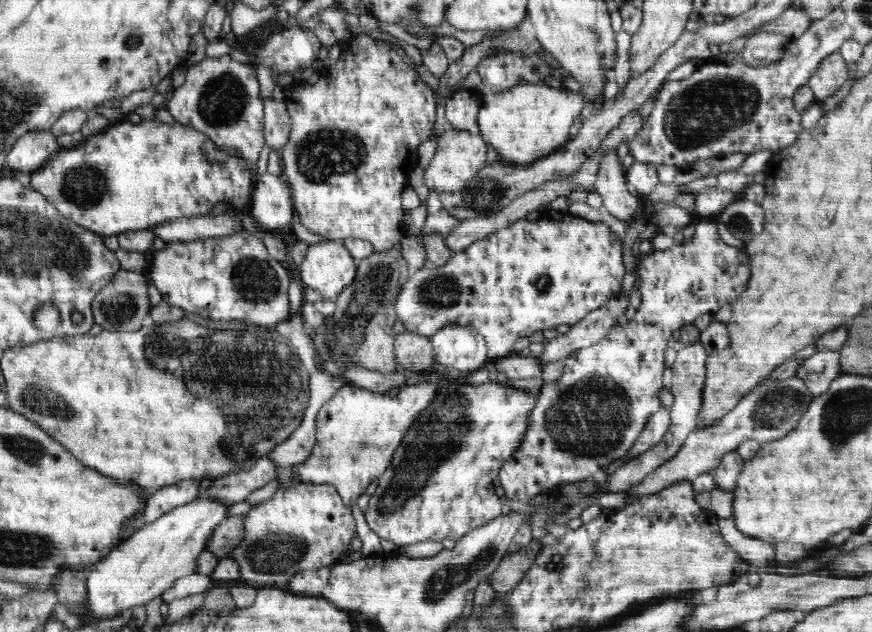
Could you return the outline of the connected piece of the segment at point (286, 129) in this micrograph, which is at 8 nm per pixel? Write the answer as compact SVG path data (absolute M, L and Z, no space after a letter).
M273 97L264 103L264 141L271 150L280 152L290 138L290 115L284 102L276 102Z

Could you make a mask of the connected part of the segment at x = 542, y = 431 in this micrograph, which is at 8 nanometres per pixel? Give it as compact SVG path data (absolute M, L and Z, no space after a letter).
M706 218L696 222L695 234L689 241L685 239L684 242L678 246L674 245L663 251L653 249L649 254L642 255L636 270L636 281L639 279L637 290L640 292L641 304L636 308L634 316L632 316L624 326L614 325L598 344L593 344L592 346L588 346L588 348L580 348L580 350L572 352L568 358L563 360L563 374L561 378L555 382L543 384L539 388L536 408L532 409L532 414L529 416L529 423L527 424L527 431L523 436L523 442L520 443L515 454L500 467L499 478L500 484L505 492L505 498L507 500L528 502L530 498L538 496L538 494L544 492L546 488L554 489L554 486L560 486L562 482L564 482L564 484L572 484L572 482L586 480L586 476L584 476L584 466L586 466L586 464L588 464L588 470L592 470L592 464L594 464L594 468L604 468L604 466L608 466L610 462L622 458L622 454L627 454L627 452L634 447L635 440L638 439L640 431L645 427L649 417L660 409L661 403L658 399L658 393L664 387L662 380L664 378L664 370L666 370L664 351L668 348L667 342L671 340L672 332L678 330L682 325L693 324L693 321L701 314L716 314L724 304L732 304L733 306L737 301L736 298L739 298L740 294L745 291L750 275L751 265L748 253L744 248L738 249L731 245L726 245L726 243L720 239L718 226L714 218Z

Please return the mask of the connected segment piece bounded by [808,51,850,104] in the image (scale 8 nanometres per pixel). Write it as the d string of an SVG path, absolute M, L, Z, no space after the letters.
M839 51L824 57L808 81L817 102L821 104L848 80L848 64Z

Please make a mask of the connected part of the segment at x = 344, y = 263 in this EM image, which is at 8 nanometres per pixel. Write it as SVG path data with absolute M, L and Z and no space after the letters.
M325 240L309 246L298 267L298 277L304 287L310 286L324 299L334 301L355 279L356 264L342 243Z

